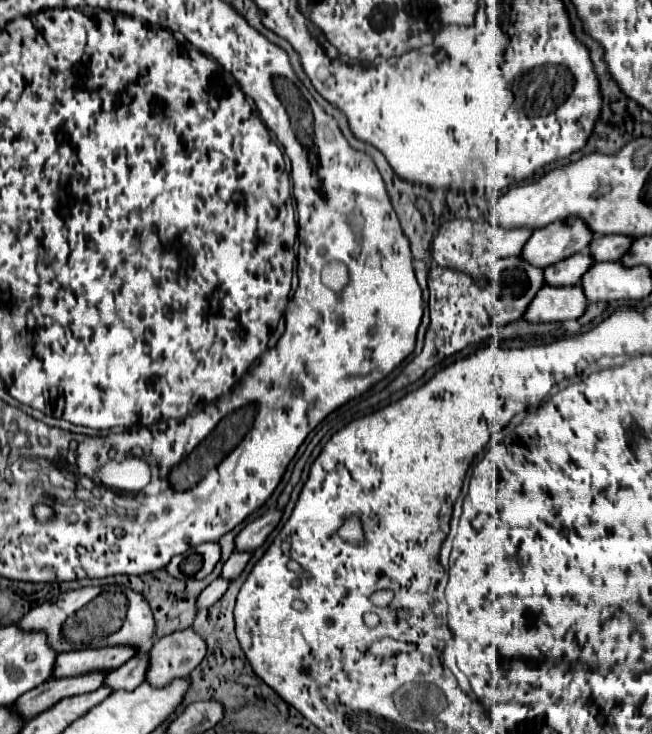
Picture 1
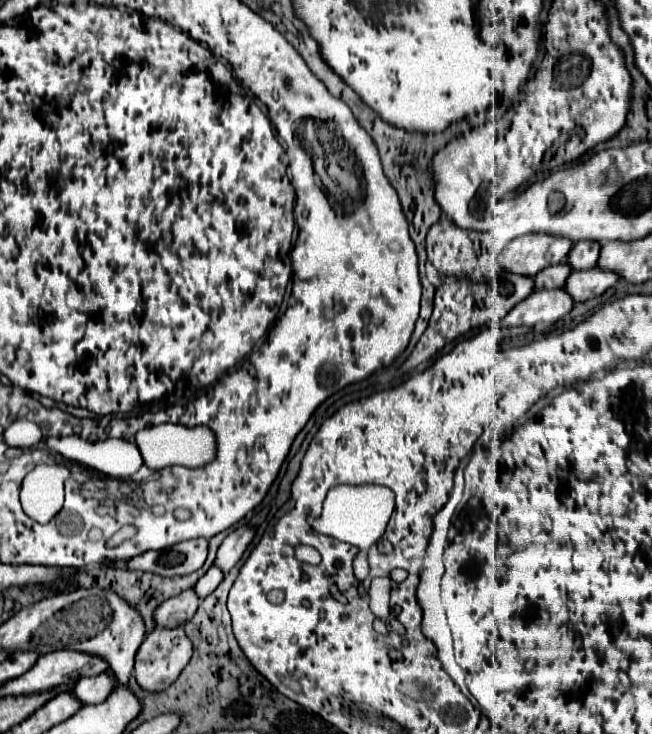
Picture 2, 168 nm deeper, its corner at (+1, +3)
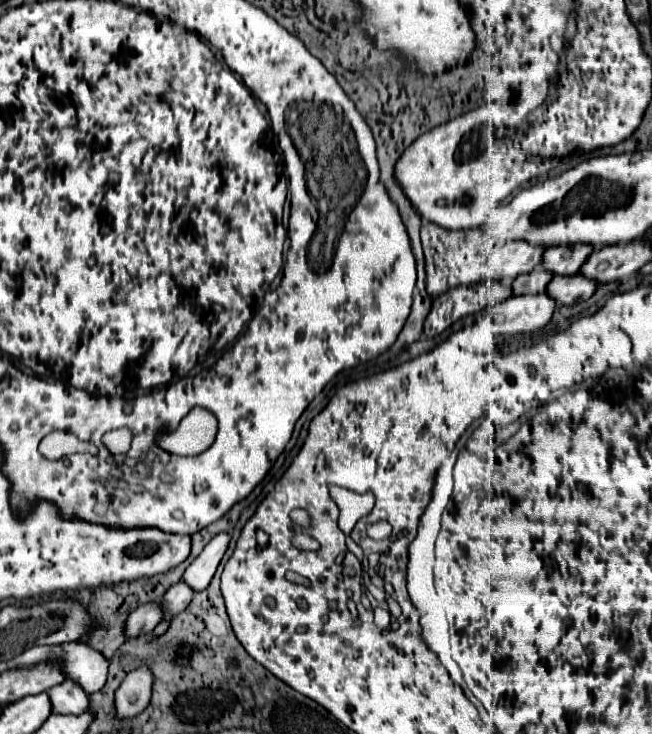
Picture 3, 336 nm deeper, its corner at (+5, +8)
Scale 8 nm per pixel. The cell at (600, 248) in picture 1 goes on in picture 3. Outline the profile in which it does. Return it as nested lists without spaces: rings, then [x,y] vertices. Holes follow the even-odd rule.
[[[582,243],[548,247],[542,257],[542,267],[550,269],[554,275],[574,275],[586,263],[592,251],[594,251],[592,245]]]

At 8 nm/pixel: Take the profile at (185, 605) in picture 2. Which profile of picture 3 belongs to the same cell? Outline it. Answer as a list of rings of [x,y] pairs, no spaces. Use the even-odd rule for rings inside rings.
[[[160,601],[146,603],[138,607],[134,613],[130,613],[130,621],[126,623],[126,635],[128,637],[138,637],[142,633],[150,633],[158,623],[164,619],[164,607]]]

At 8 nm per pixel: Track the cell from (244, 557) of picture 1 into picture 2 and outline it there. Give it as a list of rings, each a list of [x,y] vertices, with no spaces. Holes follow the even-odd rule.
[[[212,566],[192,588],[194,594],[198,594],[198,600],[204,600],[208,594],[212,594],[216,590],[216,586],[222,582],[222,578],[224,578],[224,574]]]

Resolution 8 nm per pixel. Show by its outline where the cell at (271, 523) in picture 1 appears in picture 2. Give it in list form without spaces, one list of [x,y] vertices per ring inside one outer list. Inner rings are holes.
[[[246,524],[236,528],[234,532],[230,532],[224,542],[220,544],[218,552],[216,552],[216,560],[214,560],[214,566],[222,570],[222,574],[226,574],[244,554],[244,550],[248,548],[248,544],[252,542],[254,538],[254,530],[248,528]]]

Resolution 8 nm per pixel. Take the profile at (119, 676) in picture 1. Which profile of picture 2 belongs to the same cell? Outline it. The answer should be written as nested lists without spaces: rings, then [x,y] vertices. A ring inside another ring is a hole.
[[[98,674],[94,678],[82,678],[72,686],[72,694],[78,696],[78,702],[86,704],[100,704],[112,692],[114,680],[106,674]]]

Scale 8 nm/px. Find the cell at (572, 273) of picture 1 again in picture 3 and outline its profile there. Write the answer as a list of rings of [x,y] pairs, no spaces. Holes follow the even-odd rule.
[[[544,267],[532,269],[530,273],[526,273],[526,275],[522,275],[522,277],[516,277],[516,279],[514,279],[512,291],[514,291],[514,295],[544,293],[552,277],[554,277],[554,275],[552,275],[548,269],[544,269]]]

